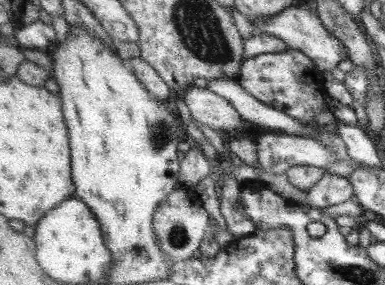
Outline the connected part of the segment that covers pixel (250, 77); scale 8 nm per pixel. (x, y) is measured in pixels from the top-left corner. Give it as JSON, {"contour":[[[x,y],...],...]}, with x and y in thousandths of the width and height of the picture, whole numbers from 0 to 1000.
{"contour":[[[766,168],[732,186],[681,189],[665,204],[639,207],[621,281],[649,330],[686,365],[745,393],[795,435],[810,439],[823,404],[844,386],[862,386],[852,372],[842,256],[826,246],[818,211],[805,193]]]}

